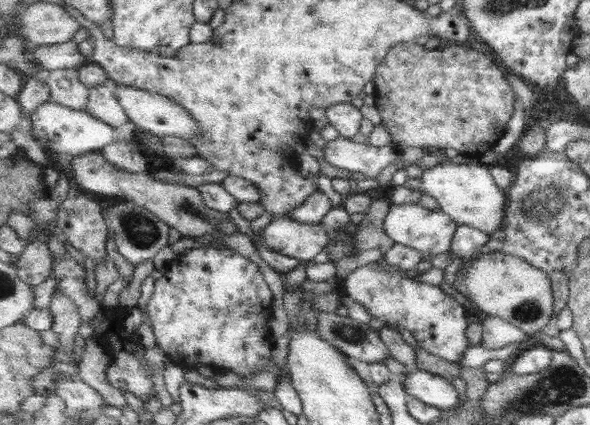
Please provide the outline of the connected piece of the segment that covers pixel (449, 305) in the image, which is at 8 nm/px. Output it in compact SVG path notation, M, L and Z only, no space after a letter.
M384 260L358 267L341 280L342 292L358 300L375 318L385 321L385 326L407 329L420 349L459 363L464 352L474 346L467 336L468 311L438 285L415 281L402 271Z

